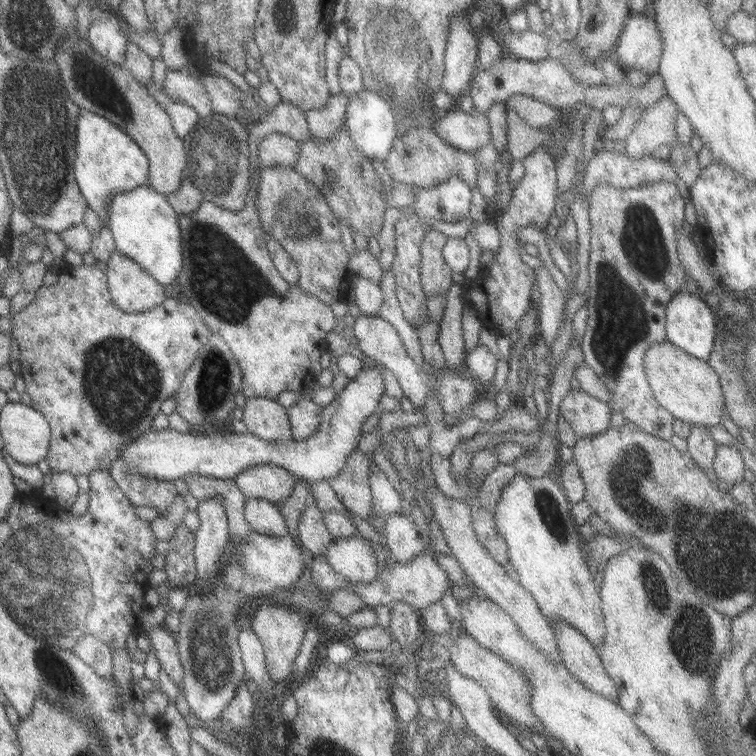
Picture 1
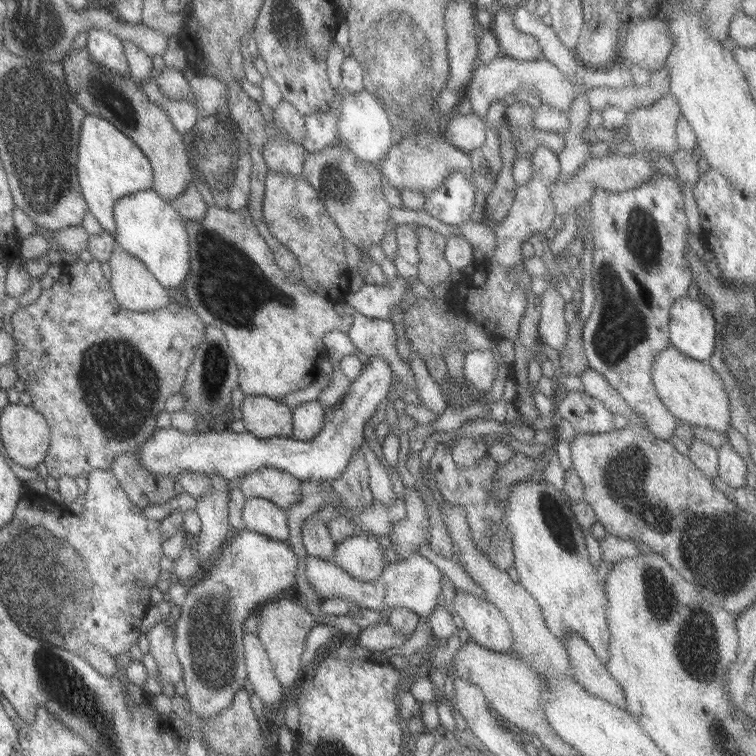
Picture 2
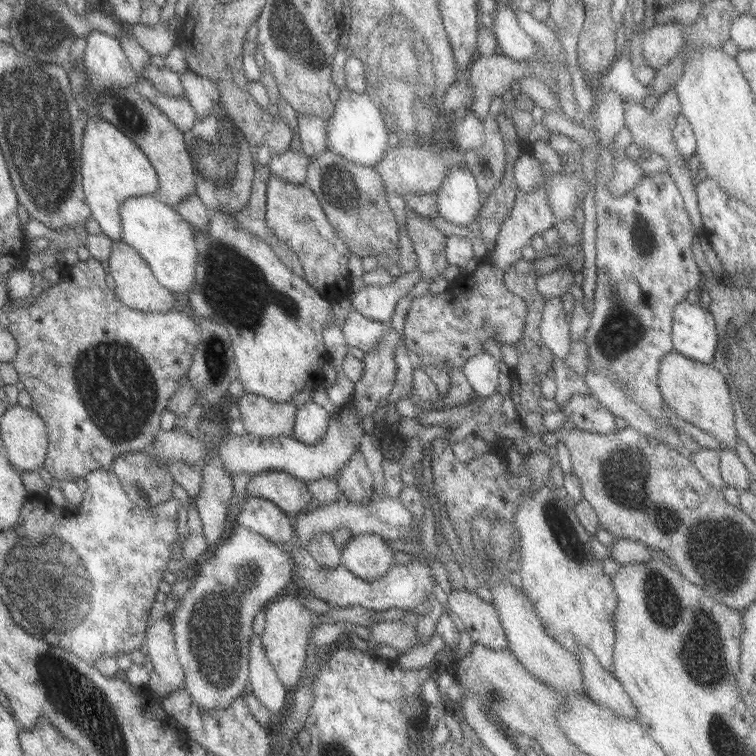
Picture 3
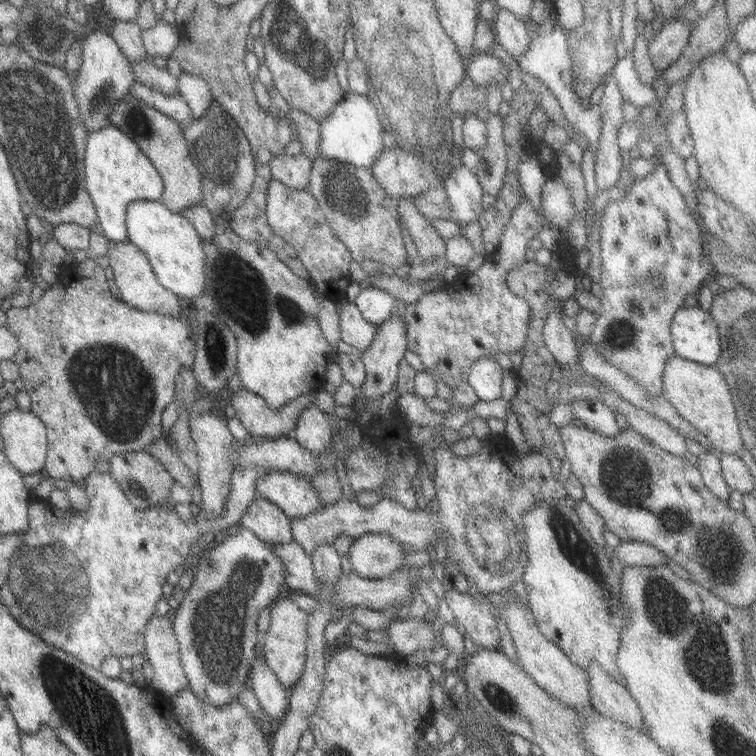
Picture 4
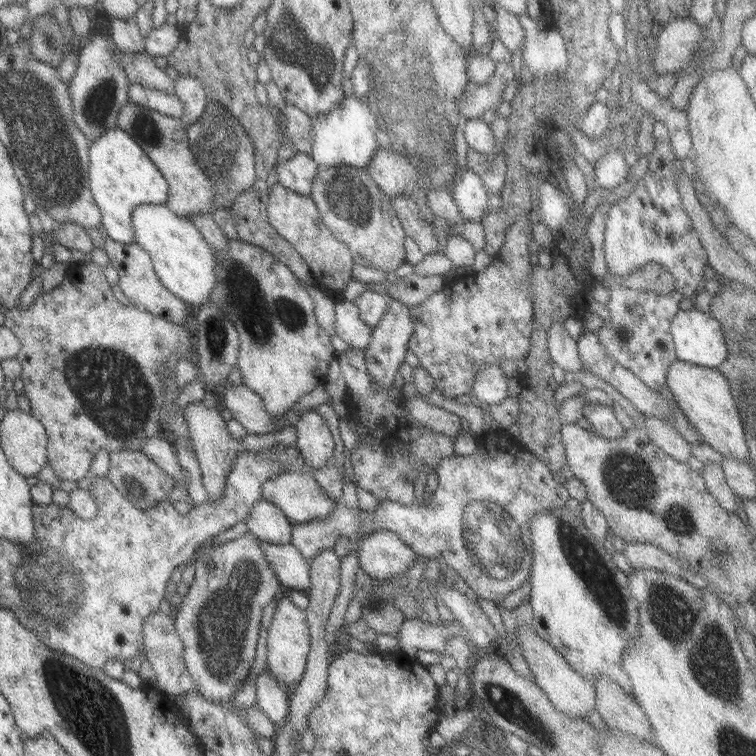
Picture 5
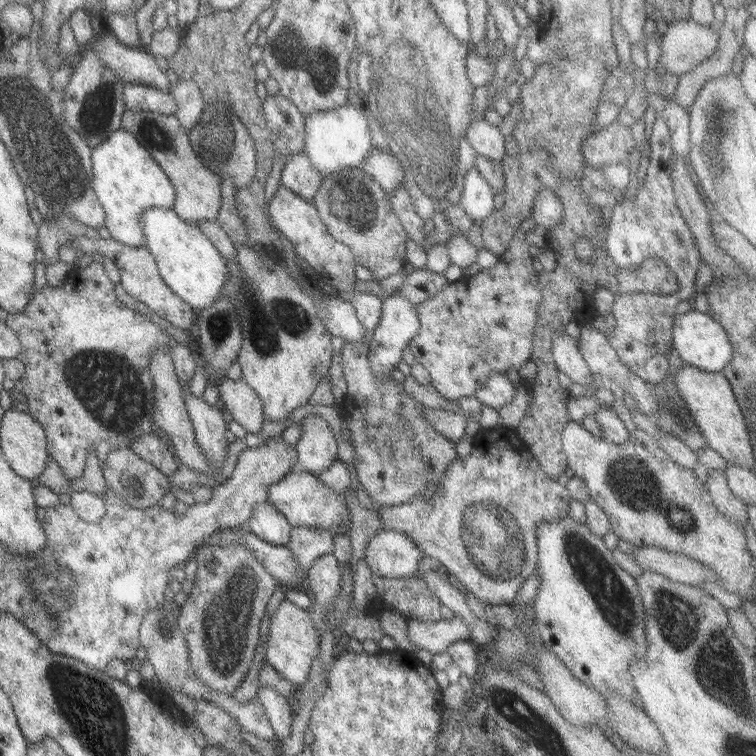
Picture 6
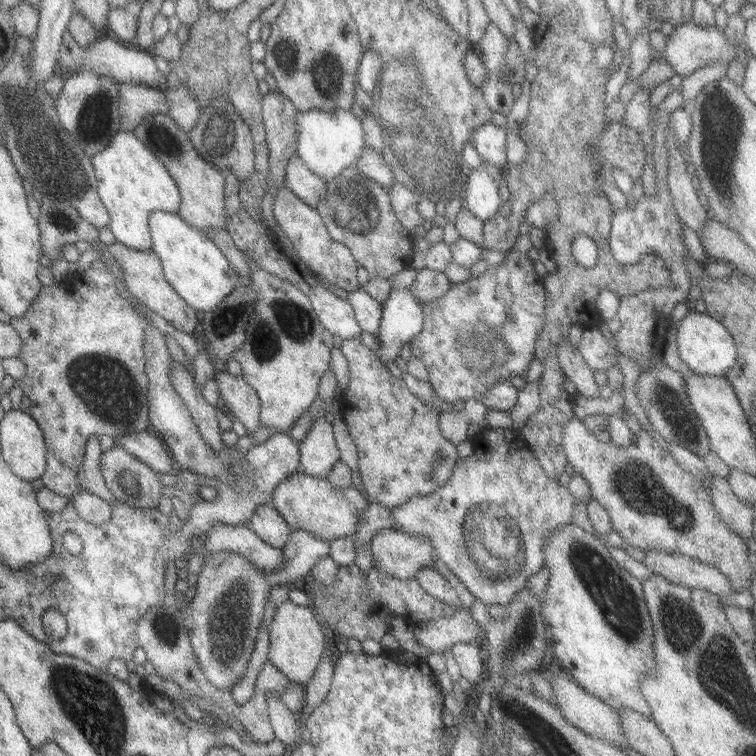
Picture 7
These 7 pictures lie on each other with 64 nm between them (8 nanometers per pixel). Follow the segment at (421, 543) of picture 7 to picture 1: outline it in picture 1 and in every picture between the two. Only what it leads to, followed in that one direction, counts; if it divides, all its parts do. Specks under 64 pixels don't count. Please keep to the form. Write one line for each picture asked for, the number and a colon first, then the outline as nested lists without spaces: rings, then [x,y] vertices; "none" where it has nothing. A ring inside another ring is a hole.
1: [[[361,536],[333,540],[327,546],[325,560],[345,582],[351,584],[369,584],[377,578],[377,560],[371,548],[371,542]]]
2: [[[353,534],[339,542],[331,562],[361,582],[373,582],[385,570],[383,550],[377,544],[377,538],[363,534]]]
3: [[[355,536],[341,550],[341,566],[345,566],[357,578],[373,582],[385,576],[391,566],[395,566],[393,550],[381,536]]]
4: [[[363,534],[353,540],[353,544],[345,556],[349,558],[353,574],[367,578],[367,580],[381,580],[381,578],[391,576],[393,572],[403,568],[401,562],[403,562],[405,554],[399,548],[399,542],[395,542],[389,534]]]
5: [[[391,532],[367,534],[357,546],[359,568],[371,576],[373,582],[405,576],[417,558],[417,554]]]
6: [[[377,530],[365,546],[365,564],[373,576],[381,578],[411,578],[425,554],[411,538],[393,530]]]

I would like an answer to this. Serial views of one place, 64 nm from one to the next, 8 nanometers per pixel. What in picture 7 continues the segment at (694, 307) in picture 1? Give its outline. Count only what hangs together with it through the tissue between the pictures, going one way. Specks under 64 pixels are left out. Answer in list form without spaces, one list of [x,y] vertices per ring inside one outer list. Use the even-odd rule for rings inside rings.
[[[689,308],[687,316],[675,326],[675,334],[677,334],[675,342],[677,342],[677,352],[679,352],[679,360],[683,364],[683,370],[687,370],[695,376],[721,378],[735,366],[735,358],[737,358],[735,344],[733,344],[729,332],[725,330],[725,326],[721,322],[717,322],[715,318],[711,318],[707,314],[699,314],[693,308]]]

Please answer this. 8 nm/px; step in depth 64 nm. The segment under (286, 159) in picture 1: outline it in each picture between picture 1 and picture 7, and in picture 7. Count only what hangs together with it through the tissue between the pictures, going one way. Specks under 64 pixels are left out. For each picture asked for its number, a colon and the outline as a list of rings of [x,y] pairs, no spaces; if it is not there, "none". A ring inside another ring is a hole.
2: [[[273,138],[269,144],[265,144],[261,148],[261,156],[263,156],[263,160],[271,172],[291,174],[291,176],[303,180],[301,172],[303,172],[305,152],[301,150],[301,144]]]
3: [[[289,148],[283,154],[271,154],[271,160],[269,160],[267,168],[269,168],[271,176],[277,176],[285,182],[305,184],[307,166],[309,166],[309,158],[305,158],[301,150],[291,152],[291,148]]]
4: [[[279,154],[271,158],[271,180],[281,182],[287,188],[293,190],[307,190],[309,186],[309,172],[311,172],[311,160],[305,156],[285,156]]]
5: [[[295,154],[291,160],[277,164],[277,168],[275,168],[277,184],[285,186],[287,190],[291,190],[295,194],[309,196],[313,178],[317,176],[317,170],[319,170],[319,166],[311,156]]]
6: [[[293,154],[285,160],[281,170],[281,186],[303,198],[305,202],[313,204],[313,196],[321,186],[323,176],[313,168],[313,164],[303,154]]]
7: [[[291,156],[285,168],[285,188],[289,188],[301,202],[317,210],[321,200],[327,198],[327,182],[311,174],[299,156]]]

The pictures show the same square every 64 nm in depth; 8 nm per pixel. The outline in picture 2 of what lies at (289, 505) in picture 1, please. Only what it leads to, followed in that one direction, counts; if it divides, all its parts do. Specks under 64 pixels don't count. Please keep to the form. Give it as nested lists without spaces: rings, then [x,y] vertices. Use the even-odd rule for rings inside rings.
[[[303,482],[299,486],[301,490],[301,500],[293,506],[289,506],[285,512],[287,516],[287,526],[289,526],[289,548],[293,550],[293,554],[303,562],[307,558],[307,552],[303,548],[303,536],[301,536],[301,528],[303,528],[303,522],[319,512],[323,506],[325,506],[325,496],[327,496],[327,490],[329,490],[329,482]]]

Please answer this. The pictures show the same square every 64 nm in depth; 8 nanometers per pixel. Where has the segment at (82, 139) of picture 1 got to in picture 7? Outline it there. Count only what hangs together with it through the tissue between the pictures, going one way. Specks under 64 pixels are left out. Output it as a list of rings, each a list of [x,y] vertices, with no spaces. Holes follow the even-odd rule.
[[[133,132],[113,134],[107,148],[91,156],[91,164],[97,178],[97,196],[109,214],[109,232],[115,236],[117,244],[131,250],[151,252],[149,216],[153,212],[173,212],[181,208],[181,194],[171,178],[167,166],[147,150]]]

